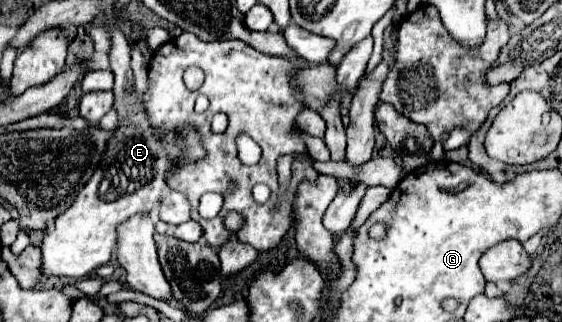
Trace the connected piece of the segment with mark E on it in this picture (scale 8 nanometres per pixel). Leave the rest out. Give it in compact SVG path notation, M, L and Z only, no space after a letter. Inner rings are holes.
M114 25L110 29L112 51L110 67L114 73L114 107L120 117L120 125L112 131L106 151L98 163L98 169L76 195L72 207L56 217L54 229L46 233L42 243L42 273L46 277L64 275L72 279L86 277L98 267L110 261L112 251L118 243L116 227L136 213L148 213L154 203L162 201L166 191L166 173L174 165L186 165L206 157L202 137L198 129L184 125L178 129L158 131L150 127L144 103L134 89L134 75L130 69L130 47L126 35ZM112 199L112 201L106 201Z

